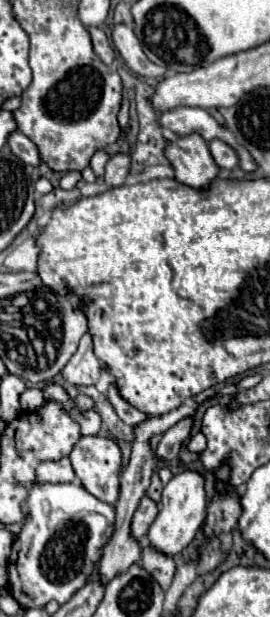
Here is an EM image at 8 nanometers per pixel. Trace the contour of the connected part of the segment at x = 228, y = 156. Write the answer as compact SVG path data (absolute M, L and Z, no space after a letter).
M212 139L208 145L210 145L212 159L216 161L218 167L234 169L234 167L238 165L238 155L236 155L236 151L234 151L230 145L226 145L226 143L220 141L220 139Z

